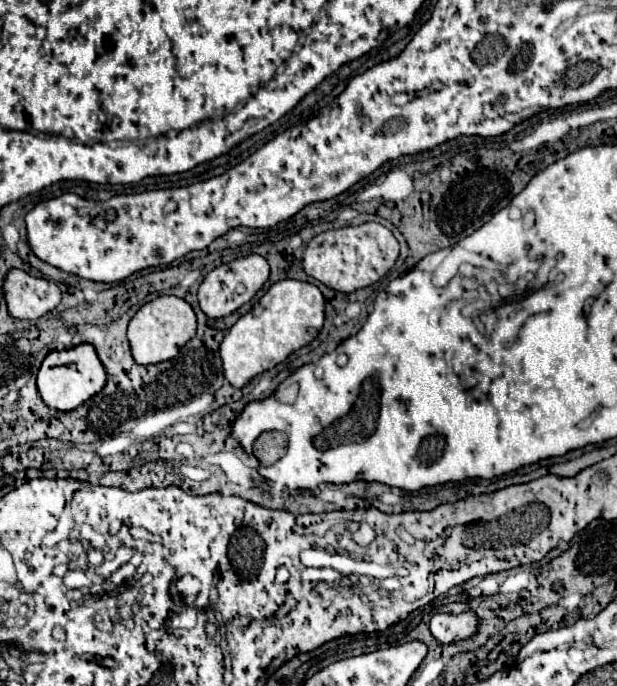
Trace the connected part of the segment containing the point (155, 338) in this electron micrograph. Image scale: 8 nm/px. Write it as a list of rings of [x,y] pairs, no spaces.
[[[158,297],[142,305],[128,323],[128,341],[132,357],[140,365],[156,365],[170,361],[196,335],[196,315],[192,307],[178,297]]]

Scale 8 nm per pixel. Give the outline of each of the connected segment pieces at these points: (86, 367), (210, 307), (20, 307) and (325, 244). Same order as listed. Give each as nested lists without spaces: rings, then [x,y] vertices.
[[[76,345],[66,351],[52,351],[46,355],[38,371],[38,391],[42,401],[56,411],[72,411],[80,403],[88,401],[106,385],[106,371],[92,345]]]
[[[260,255],[240,257],[240,259],[234,259],[228,265],[220,265],[220,267],[216,267],[214,271],[210,271],[204,277],[204,281],[202,281],[200,289],[198,289],[200,309],[210,319],[220,319],[220,317],[230,315],[236,309],[240,309],[244,303],[248,303],[258,293],[258,289],[266,283],[268,275],[270,275],[268,261],[264,257],[260,257]]]
[[[10,269],[2,283],[8,313],[14,319],[38,319],[60,303],[60,289],[54,281],[32,277],[22,269]]]
[[[362,223],[358,227],[342,227],[316,235],[304,249],[304,271],[324,283],[326,287],[342,293],[352,293],[356,289],[376,283],[398,257],[398,241],[380,223]]]

